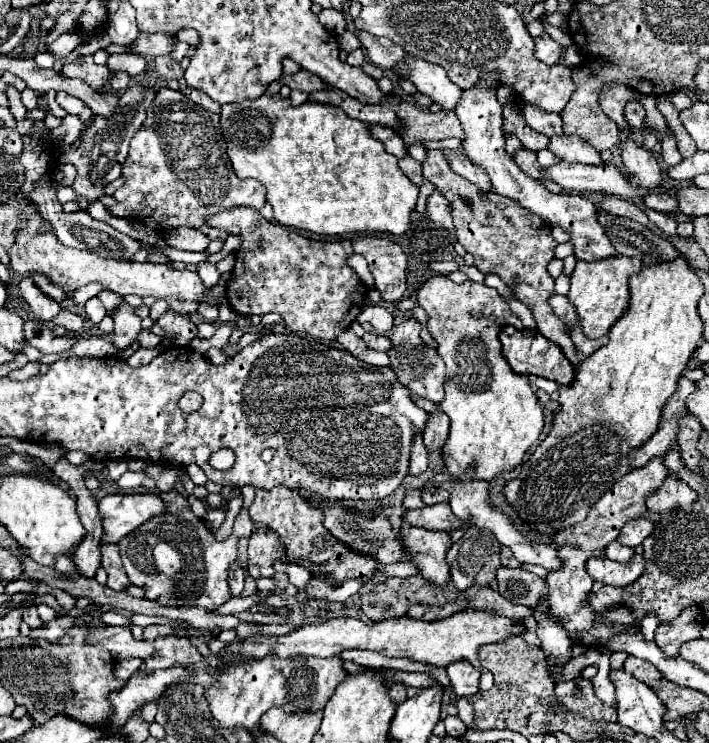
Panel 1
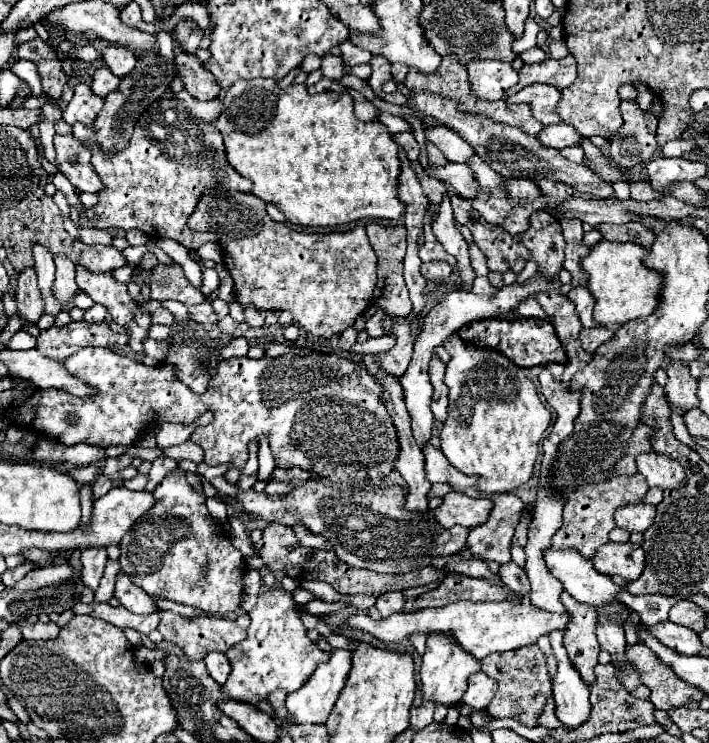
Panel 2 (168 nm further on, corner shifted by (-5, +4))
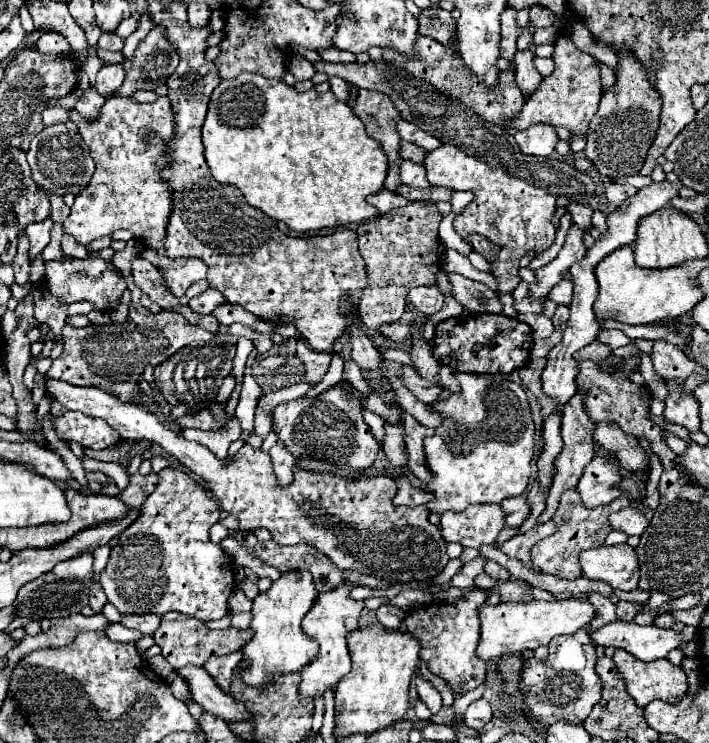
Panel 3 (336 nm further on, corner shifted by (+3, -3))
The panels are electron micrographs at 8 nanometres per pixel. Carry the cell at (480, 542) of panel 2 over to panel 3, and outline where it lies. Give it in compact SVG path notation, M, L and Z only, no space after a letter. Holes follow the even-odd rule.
M516 496L514 500L502 500L500 506L506 512L506 528L518 528L530 512L526 504L526 496Z

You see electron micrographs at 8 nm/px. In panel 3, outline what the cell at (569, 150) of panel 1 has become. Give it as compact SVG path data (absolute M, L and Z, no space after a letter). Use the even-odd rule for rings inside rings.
M536 124L526 130L520 130L520 132L516 132L514 138L516 138L520 150L524 154L532 154L532 156L552 156L552 152L556 150L556 144L560 140L556 130L548 124Z

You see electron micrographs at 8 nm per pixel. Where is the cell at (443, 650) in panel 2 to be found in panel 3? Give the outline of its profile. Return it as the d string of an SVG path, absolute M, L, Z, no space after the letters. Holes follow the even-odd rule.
M476 588L454 604L432 604L430 608L422 606L412 610L404 618L404 624L408 626L410 634L420 640L420 660L434 676L446 682L446 686L456 698L482 686L486 678L486 662L474 656L480 638L480 620L476 610L486 602L486 598L486 592Z

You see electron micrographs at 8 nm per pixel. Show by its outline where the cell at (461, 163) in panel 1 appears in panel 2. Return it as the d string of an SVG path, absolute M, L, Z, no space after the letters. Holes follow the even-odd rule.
M434 125L424 129L426 139L432 141L448 161L452 163L466 163L466 157L474 155L474 149L470 149L470 145L466 141L462 141L462 137L458 137L458 133L454 133L448 127L442 125Z

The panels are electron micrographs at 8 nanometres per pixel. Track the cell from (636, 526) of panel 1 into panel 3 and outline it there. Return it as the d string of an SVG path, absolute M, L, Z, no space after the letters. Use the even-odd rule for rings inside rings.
M628 506L628 508L624 508L624 510L620 510L620 512L614 512L614 514L610 516L610 526L612 526L614 530L626 532L628 536L632 536L632 534L638 534L638 536L640 536L640 534L646 530L648 520L644 518L644 514L642 514L640 510Z

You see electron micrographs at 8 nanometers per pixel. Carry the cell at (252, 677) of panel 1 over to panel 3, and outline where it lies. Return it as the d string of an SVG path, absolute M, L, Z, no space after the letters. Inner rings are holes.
M286 572L252 602L252 640L242 646L240 678L252 688L268 688L278 676L300 672L318 654L318 644L302 634L300 622L316 600L310 572Z

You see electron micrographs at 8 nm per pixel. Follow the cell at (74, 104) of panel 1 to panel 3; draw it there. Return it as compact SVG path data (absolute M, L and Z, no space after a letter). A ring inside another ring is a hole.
M110 96L98 120L82 120L74 108L68 110L68 116L90 148L96 172L64 220L64 232L74 236L82 246L114 230L130 230L134 238L144 240L146 246L164 246L166 218L172 212L170 184L162 180L162 172L170 168L168 142L174 140L170 100L158 98L152 104L140 104L130 98Z

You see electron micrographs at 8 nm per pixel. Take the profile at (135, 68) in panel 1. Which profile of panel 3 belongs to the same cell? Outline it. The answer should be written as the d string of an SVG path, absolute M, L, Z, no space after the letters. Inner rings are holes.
M104 64L96 76L94 88L102 96L110 96L114 90L118 90L124 82L124 66L122 64Z

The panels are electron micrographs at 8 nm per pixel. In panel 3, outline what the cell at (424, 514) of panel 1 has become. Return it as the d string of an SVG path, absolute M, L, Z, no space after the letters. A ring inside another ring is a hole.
M476 504L464 512L444 512L440 528L446 542L458 542L466 548L494 544L504 526L500 504Z

